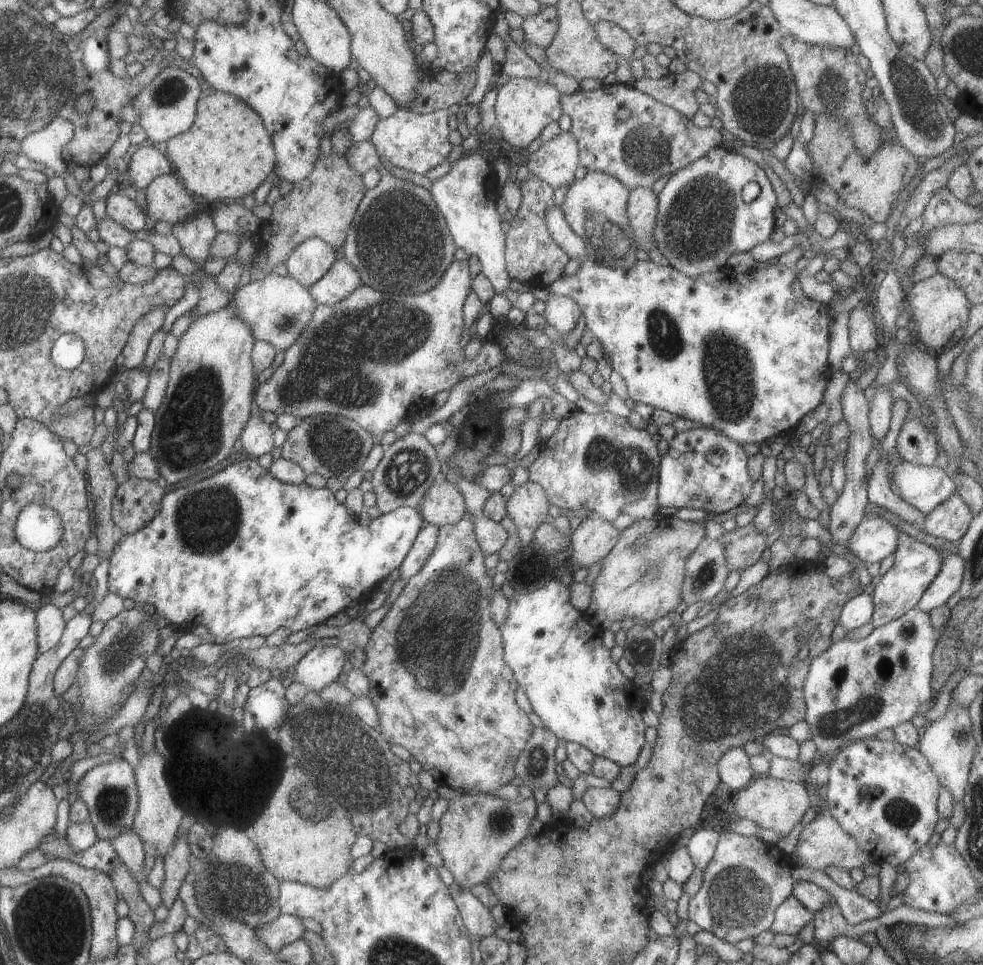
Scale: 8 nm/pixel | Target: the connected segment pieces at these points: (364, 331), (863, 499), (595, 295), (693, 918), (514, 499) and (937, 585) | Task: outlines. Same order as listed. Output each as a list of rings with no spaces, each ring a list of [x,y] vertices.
[[[454,259],[441,280],[421,294],[389,296],[361,284],[335,304],[317,305],[294,343],[283,351],[282,364],[275,368],[269,379],[259,383],[252,402],[263,415],[265,412],[275,415],[286,412],[296,420],[315,415],[345,417],[355,421],[377,441],[405,416],[429,410],[431,398],[441,390],[451,390],[461,376],[475,376],[504,361],[498,344],[490,340],[482,343],[472,360],[465,360],[459,340],[463,332],[462,306],[469,291],[467,260]]]
[[[858,370],[851,376],[844,387],[842,395],[840,396],[840,406],[842,410],[842,418],[848,428],[848,435],[846,436],[846,454],[844,457],[844,487],[837,495],[836,501],[830,506],[830,521],[827,528],[833,544],[842,544],[846,548],[846,542],[849,538],[852,528],[861,522],[864,518],[864,510],[868,506],[867,487],[868,477],[865,471],[865,458],[871,448],[875,446],[874,438],[870,431],[870,424],[868,421],[868,407],[867,400],[863,397],[863,391],[855,386],[857,380]]]
[[[560,206],[549,207],[544,214],[544,223],[549,231],[550,237],[565,251],[565,254],[578,261],[578,269],[575,274],[568,277],[559,277],[554,280],[547,289],[551,294],[563,295],[569,297],[579,307],[580,313],[586,320],[586,327],[592,332],[600,343],[605,359],[609,359],[612,370],[617,372],[625,381],[628,398],[641,403],[648,404],[653,408],[667,410],[671,414],[681,418],[687,418],[694,423],[699,422],[706,427],[719,430],[731,440],[743,444],[761,444],[772,436],[778,434],[789,434],[798,426],[801,417],[807,412],[813,410],[822,403],[823,391],[830,375],[830,366],[827,363],[827,346],[829,346],[829,322],[832,321],[833,315],[828,305],[819,304],[816,300],[807,298],[800,287],[800,282],[796,277],[795,271],[788,266],[771,265],[764,269],[753,269],[750,272],[734,272],[729,266],[721,266],[711,273],[701,273],[696,277],[688,277],[677,272],[668,264],[658,265],[651,261],[636,260],[628,268],[622,269],[617,266],[604,266],[604,263],[597,262],[591,258],[587,252],[582,238],[579,238],[567,224],[564,219]]]
[[[726,829],[719,832],[715,852],[702,872],[699,890],[688,900],[691,927],[710,932],[719,940],[733,945],[738,940],[754,939],[767,930],[773,922],[774,910],[792,894],[794,884],[803,881],[825,889],[834,898],[835,904],[839,904],[840,913],[849,926],[879,917],[887,909],[886,904],[876,905],[855,891],[838,886],[822,870],[794,864],[790,856],[776,845]]]
[[[531,481],[514,487],[506,498],[506,514],[519,532],[521,547],[532,542],[533,531],[545,522],[548,505],[543,488]]]
[[[939,549],[941,564],[935,578],[929,583],[916,607],[928,613],[932,608],[945,604],[947,598],[960,587],[964,573],[964,560],[958,553]]]

